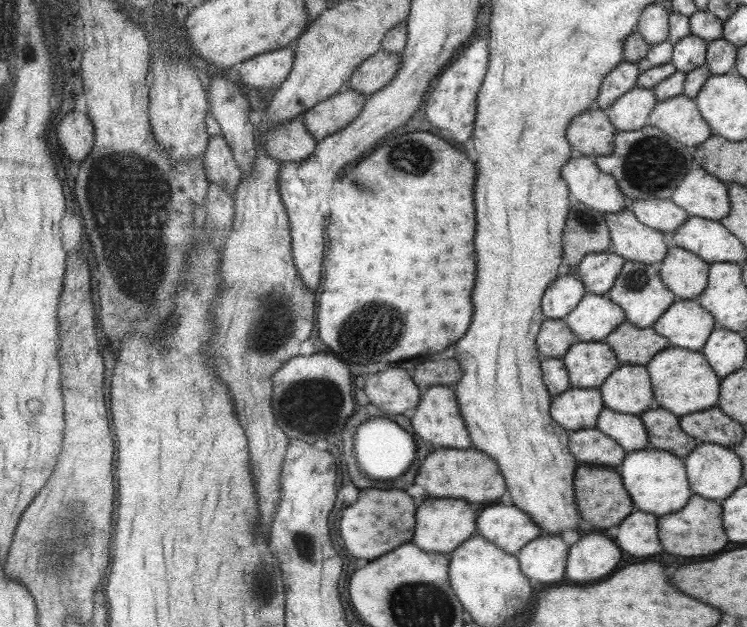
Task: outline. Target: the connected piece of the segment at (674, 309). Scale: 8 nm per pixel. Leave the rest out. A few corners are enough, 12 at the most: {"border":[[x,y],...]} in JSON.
{"border":[[677,299],[652,324],[678,349],[701,351],[715,327],[694,299]]}

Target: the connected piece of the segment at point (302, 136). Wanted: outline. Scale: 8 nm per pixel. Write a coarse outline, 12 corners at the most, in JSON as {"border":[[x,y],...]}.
{"border":[[300,117],[255,134],[279,162],[307,159],[317,143]]}

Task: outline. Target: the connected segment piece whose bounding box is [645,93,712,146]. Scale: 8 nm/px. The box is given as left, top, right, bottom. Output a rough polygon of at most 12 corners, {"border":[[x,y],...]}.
{"border":[[694,100],[658,101],[645,124],[685,146],[712,136]]}

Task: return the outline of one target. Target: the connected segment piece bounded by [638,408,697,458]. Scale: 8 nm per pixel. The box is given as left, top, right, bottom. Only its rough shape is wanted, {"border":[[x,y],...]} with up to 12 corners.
{"border":[[651,408],[638,416],[650,447],[686,457],[697,441],[677,418]]}

